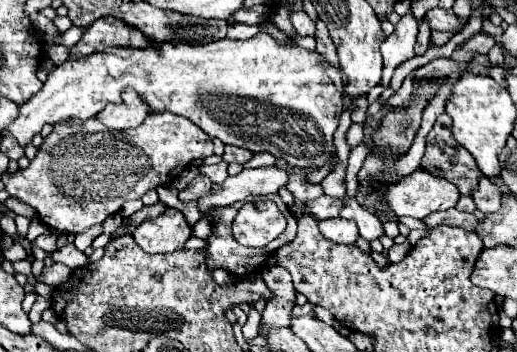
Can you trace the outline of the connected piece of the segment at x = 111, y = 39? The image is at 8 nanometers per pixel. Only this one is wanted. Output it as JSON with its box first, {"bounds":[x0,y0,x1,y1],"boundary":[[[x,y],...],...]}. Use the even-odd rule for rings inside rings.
{"bounds":[70,16,150,60],"boundary":[[[104,16],[94,20],[76,46],[70,48],[70,60],[80,56],[90,56],[104,48],[148,48],[150,40],[138,30],[124,24],[114,22],[114,18]]]}

